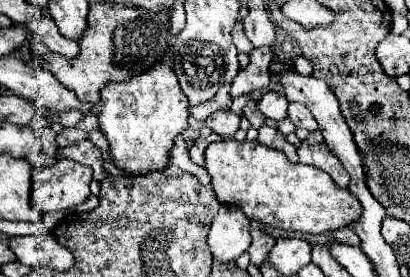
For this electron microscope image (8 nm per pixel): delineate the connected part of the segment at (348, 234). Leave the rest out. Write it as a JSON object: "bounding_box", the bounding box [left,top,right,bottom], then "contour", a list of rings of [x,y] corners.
{"bounding_box":[333,225,359,245],"contour":[[[349,225],[333,231],[333,239],[337,243],[343,243],[343,245],[359,245],[359,237],[355,235],[355,231]]]}

